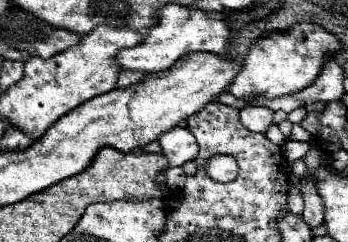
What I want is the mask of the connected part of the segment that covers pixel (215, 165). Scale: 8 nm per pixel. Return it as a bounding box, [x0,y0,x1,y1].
[206,155,238,183]

